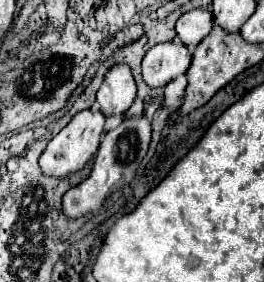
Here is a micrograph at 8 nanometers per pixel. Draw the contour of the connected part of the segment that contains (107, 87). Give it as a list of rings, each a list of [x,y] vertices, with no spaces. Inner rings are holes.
[[[115,64],[97,92],[99,110],[105,116],[125,116],[137,96],[137,86],[127,64]]]

